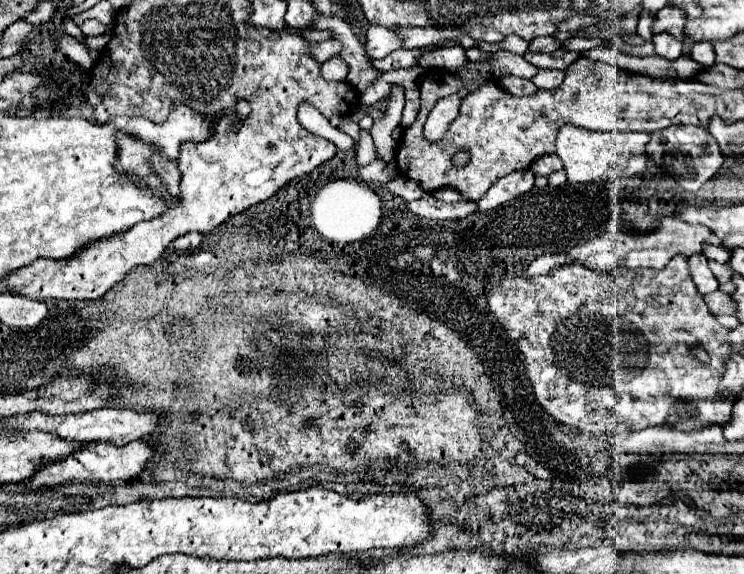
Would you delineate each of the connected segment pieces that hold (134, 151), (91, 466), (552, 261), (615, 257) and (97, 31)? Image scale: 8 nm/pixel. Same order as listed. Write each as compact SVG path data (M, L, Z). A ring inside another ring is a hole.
M118 135L118 169L126 173L136 173L144 185L164 191L164 185L160 183L160 179L156 179L156 175L148 165L152 151L154 147L142 145L138 139Z
M132 441L128 445L114 445L114 443L88 443L84 451L78 451L76 455L70 455L68 459L60 463L48 463L42 467L32 479L30 487L42 487L42 485L60 485L64 481L96 481L96 483L112 483L112 481L130 481L142 469L148 465L148 461L154 457L154 447L148 441Z
M546 254L534 259L534 261L528 265L526 274L530 277L537 275L547 275L553 269L568 264L568 261L571 263L571 261L568 260L568 258L563 254L557 254L553 256Z
M664 217L662 219L662 223L660 223L660 229L658 231L654 231L654 233L648 233L648 235L638 235L638 237L630 237L630 235L622 235L622 233L604 233L604 235L598 235L598 237L594 237L592 241L586 241L586 243L580 243L580 245L576 245L576 247L570 247L570 249L566 249L564 253L568 255L568 257L572 257L572 259L576 259L576 263L580 263L580 265L586 265L586 267L592 267L592 269L596 269L596 271L616 271L622 263L624 263L624 267L628 267L628 269L636 269L636 267L652 267L652 269L664 269L666 265L668 265L668 261L674 257L674 255L686 255L686 257L690 257L690 255L696 255L696 253L702 253L702 249L704 249L704 245L714 245L714 247L722 247L722 249L726 249L724 245L722 245L722 241L708 229L708 227L704 227L704 225L692 225L692 223L686 223L686 221L682 221L682 219L676 219L676 217Z
M88 19L88 21L84 21L84 23L80 25L80 29L82 29L84 35L104 35L104 33L108 31L108 27L102 25L102 23L96 21L96 19Z

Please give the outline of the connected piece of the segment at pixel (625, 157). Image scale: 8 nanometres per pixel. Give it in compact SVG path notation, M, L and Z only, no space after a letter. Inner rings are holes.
M564 125L558 133L558 157L564 163L568 183L588 183L588 181L608 181L608 179L642 176L647 170L644 145L650 139L648 133L622 133L622 131L588 131L574 125Z

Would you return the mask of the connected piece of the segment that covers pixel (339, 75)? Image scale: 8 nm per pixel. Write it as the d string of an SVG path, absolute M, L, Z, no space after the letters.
M334 57L322 63L322 75L332 81L346 81L348 77L348 63L342 57Z

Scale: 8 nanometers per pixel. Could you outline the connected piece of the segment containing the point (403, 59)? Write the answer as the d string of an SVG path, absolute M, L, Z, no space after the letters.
M400 49L400 51L394 51L392 55L388 55L388 59L372 59L370 57L370 63L380 69L380 71L390 71L390 69L404 69L404 67L414 67L418 63L418 57L422 55L420 49Z

